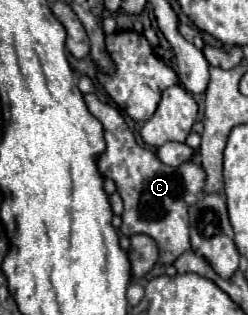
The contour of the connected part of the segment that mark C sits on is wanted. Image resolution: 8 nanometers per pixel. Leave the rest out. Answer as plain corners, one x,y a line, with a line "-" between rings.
94,94
84,96
84,100
92,116
98,118
104,126
106,152
98,160
98,170
102,176
108,176
116,182
116,188
124,200
124,214
120,226
122,234
128,238
132,238
134,234
150,236
158,246
158,260
170,266
180,254
190,248
188,208
198,202
198,196
204,194
206,172
194,162
184,162
176,168
164,166
152,150
138,146
134,134
130,132
128,124
116,108
102,104

